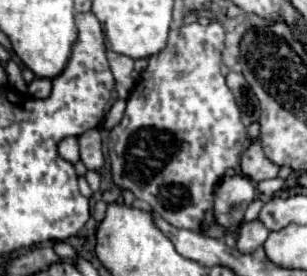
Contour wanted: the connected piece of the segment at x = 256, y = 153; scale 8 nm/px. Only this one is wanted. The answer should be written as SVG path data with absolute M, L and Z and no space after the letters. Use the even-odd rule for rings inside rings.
M251 123L247 127L251 145L247 147L247 151L241 157L241 171L245 177L249 177L251 181L259 183L263 179L273 179L279 173L279 165L275 165L271 159L267 159L267 155L263 153L261 141L259 141L259 123Z

